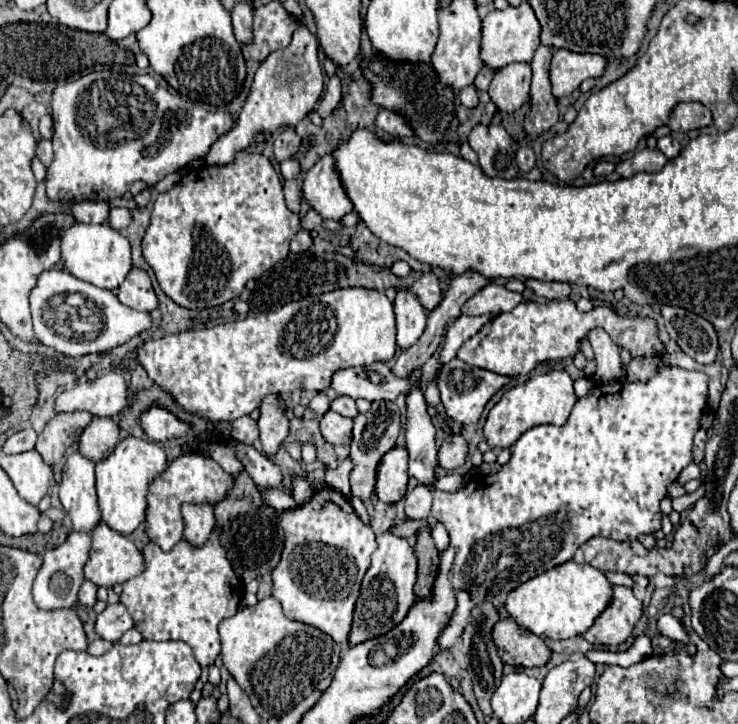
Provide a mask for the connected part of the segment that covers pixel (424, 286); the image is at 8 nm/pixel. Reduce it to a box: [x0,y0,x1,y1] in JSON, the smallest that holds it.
[412,272,442,312]

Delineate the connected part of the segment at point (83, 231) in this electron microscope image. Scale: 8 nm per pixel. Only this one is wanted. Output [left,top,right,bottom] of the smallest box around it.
[62,224,132,290]

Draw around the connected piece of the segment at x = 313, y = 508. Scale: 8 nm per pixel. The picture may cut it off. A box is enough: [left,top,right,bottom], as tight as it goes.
[272,486,376,644]

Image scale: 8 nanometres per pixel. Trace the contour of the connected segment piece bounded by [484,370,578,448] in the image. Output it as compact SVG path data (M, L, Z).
M550 370L546 374L532 376L524 384L514 386L508 392L504 392L500 402L490 410L486 418L486 424L484 424L486 442L492 448L510 448L532 426L542 426L542 424L564 426L570 416L572 406L578 400L572 384L574 382L566 370Z

